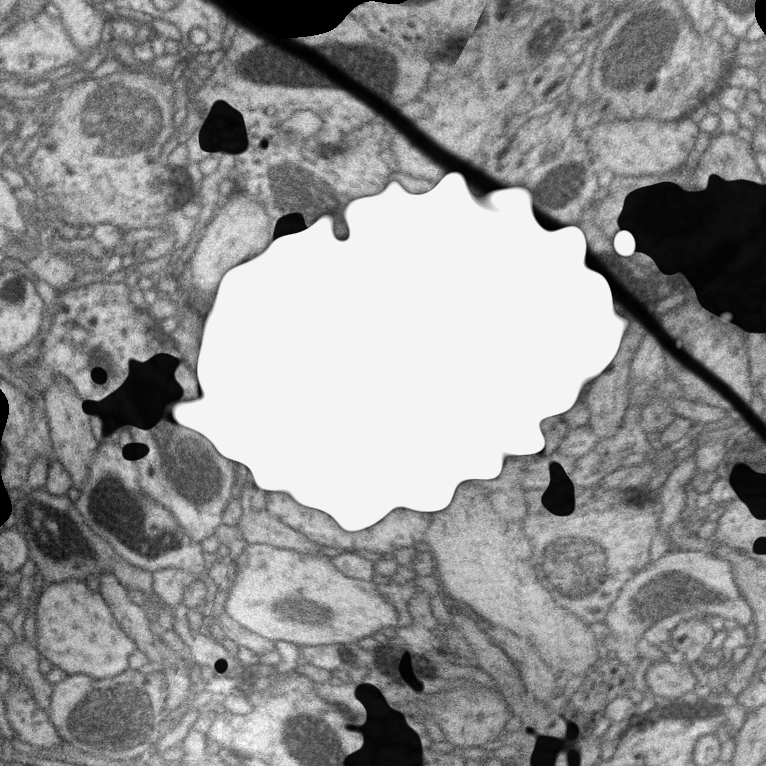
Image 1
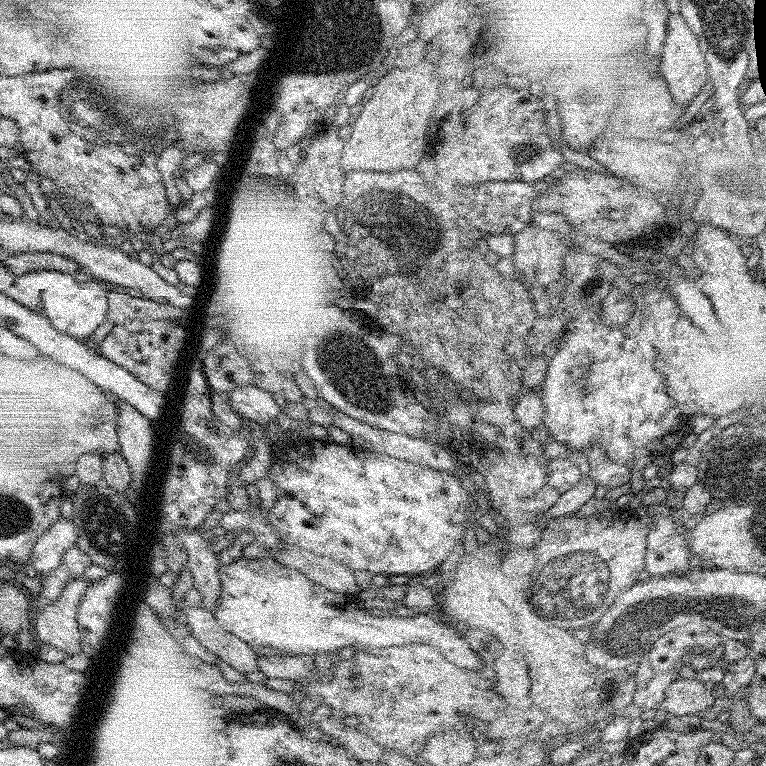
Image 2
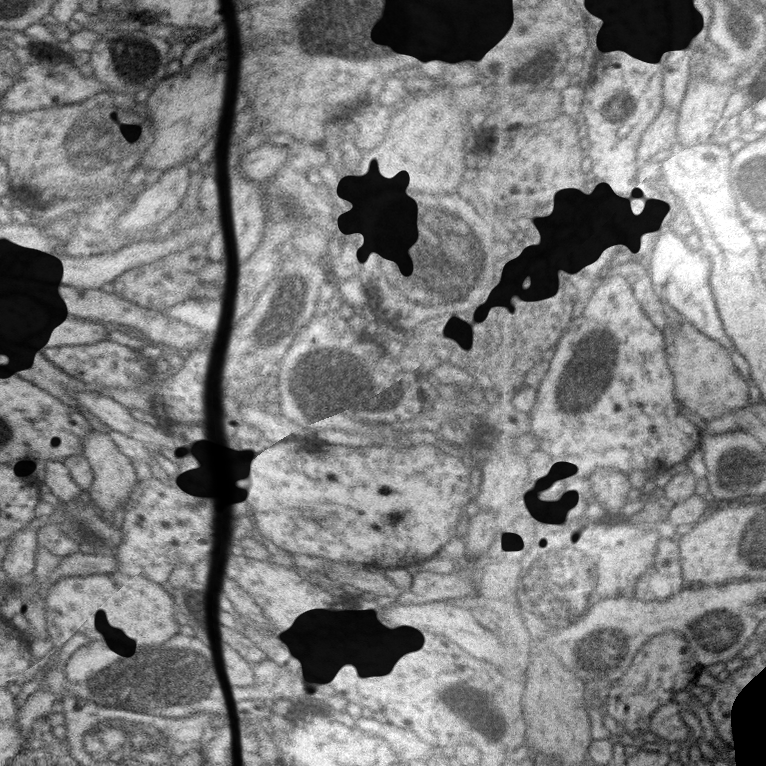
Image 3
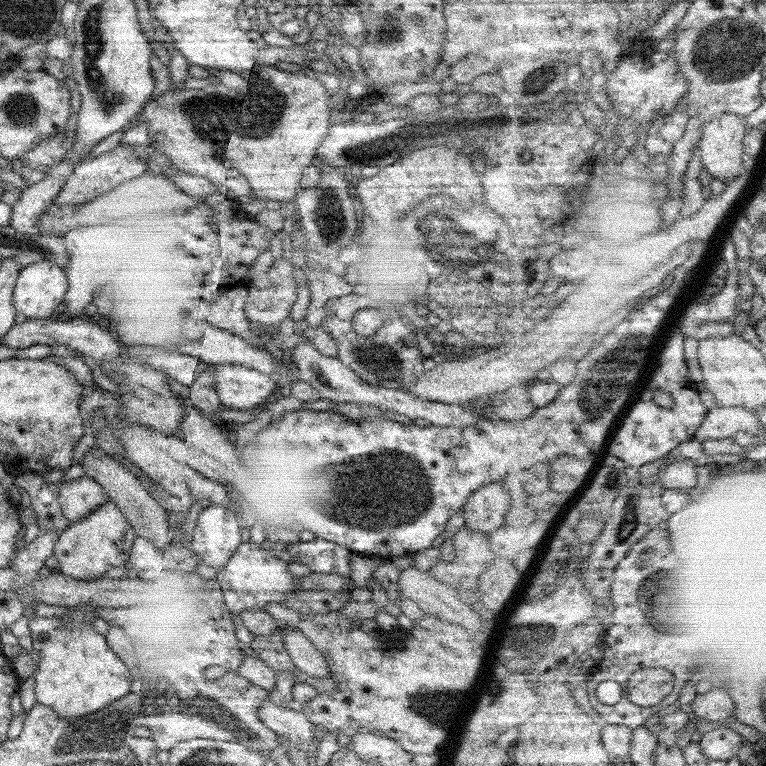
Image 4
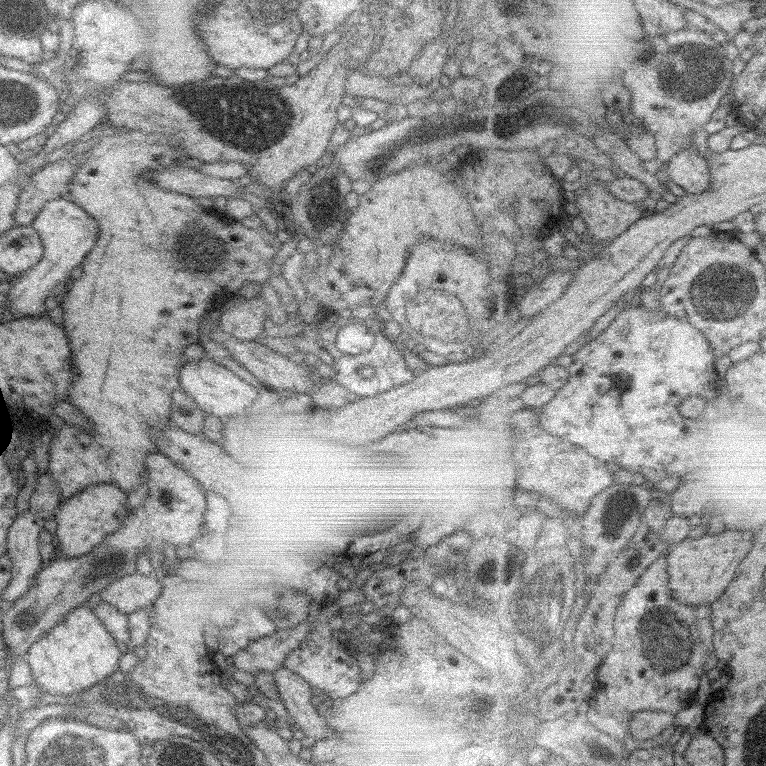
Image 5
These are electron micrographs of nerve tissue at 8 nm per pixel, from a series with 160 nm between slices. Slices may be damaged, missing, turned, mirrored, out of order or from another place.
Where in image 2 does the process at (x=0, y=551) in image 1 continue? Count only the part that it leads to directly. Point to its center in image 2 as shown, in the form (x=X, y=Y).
(x=58, y=538)

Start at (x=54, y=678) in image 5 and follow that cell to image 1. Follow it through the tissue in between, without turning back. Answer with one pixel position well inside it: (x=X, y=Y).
(x=75, y=629)

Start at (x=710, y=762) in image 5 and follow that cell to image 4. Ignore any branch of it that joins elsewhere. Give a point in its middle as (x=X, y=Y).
(x=713, y=708)

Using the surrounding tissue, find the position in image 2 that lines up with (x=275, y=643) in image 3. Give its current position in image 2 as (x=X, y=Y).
(x=237, y=650)

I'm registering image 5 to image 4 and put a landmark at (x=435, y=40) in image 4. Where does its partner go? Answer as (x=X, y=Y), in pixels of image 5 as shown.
(x=420, y=40)

